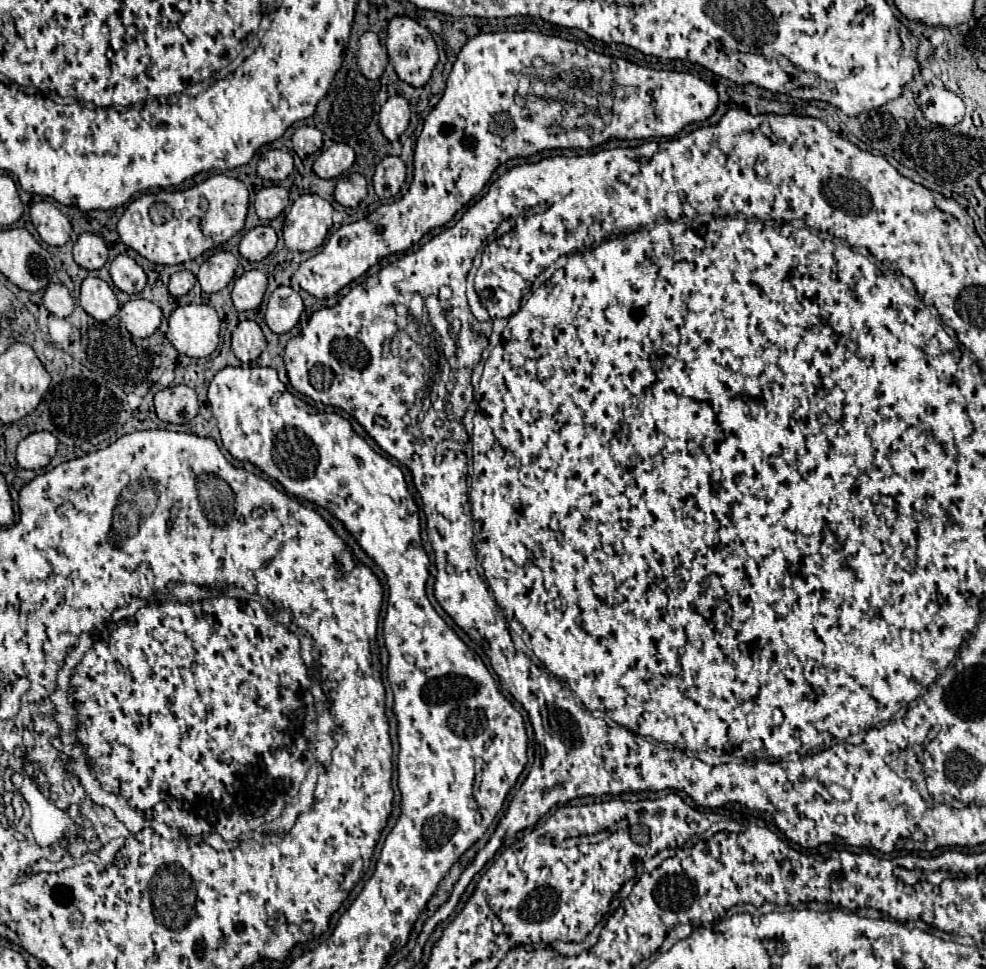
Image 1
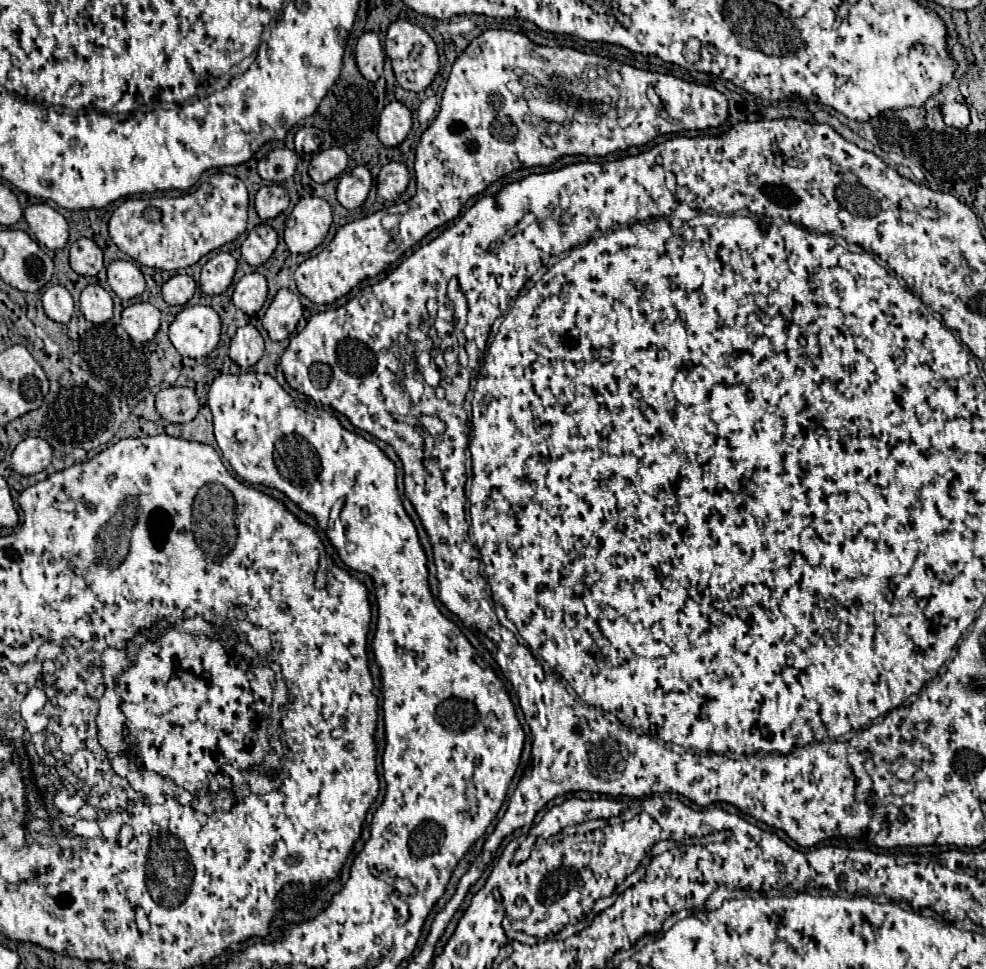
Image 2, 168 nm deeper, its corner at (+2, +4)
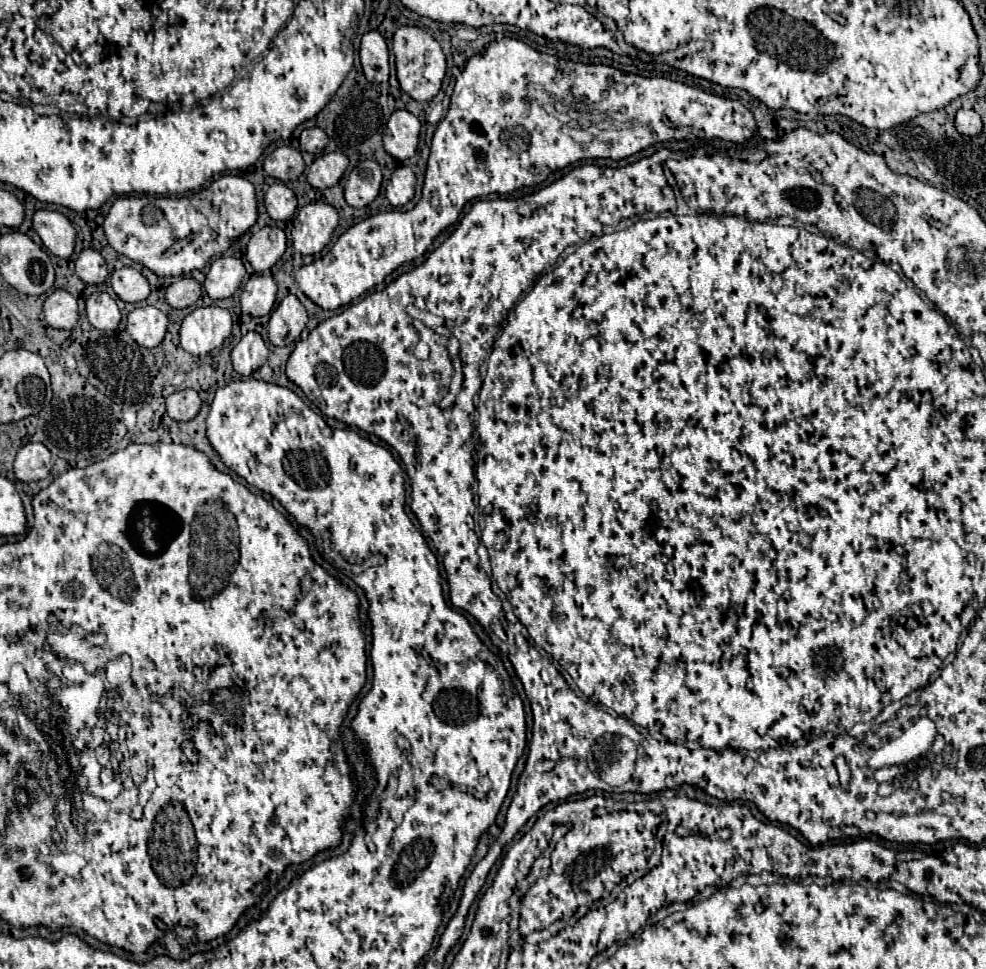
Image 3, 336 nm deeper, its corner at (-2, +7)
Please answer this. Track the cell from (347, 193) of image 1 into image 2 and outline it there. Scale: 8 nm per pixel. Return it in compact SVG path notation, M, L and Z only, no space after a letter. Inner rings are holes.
M356 167L344 173L338 181L338 201L346 209L360 207L372 187L372 175L366 167Z

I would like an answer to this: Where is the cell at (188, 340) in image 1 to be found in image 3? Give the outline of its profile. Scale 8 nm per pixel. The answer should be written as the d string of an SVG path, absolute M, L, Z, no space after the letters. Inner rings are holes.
M218 306L192 310L180 326L180 344L194 356L204 356L218 348L232 332L232 316Z

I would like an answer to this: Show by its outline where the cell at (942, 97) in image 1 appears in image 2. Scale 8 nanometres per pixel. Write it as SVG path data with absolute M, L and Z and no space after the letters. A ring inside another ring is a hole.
M946 103L946 105L942 105L942 115L944 115L944 123L948 127L964 129L964 127L970 125L970 111L962 103Z

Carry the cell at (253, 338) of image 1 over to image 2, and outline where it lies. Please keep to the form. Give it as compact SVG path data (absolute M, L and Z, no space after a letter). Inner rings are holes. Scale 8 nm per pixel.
M252 325L240 327L230 343L228 355L242 369L248 369L254 363L258 363L260 357L264 355L264 339L258 333L258 329Z

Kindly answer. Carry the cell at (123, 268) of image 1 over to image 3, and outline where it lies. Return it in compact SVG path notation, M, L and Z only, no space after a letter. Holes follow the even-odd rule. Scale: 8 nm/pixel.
M124 266L120 270L114 270L110 282L112 282L112 288L118 294L118 298L124 302L138 304L150 294L148 280L142 276L140 270L136 270L132 266Z

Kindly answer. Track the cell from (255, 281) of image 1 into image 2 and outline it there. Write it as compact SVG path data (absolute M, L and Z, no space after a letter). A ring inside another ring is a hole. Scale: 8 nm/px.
M248 273L236 283L232 303L238 309L242 309L246 315L254 315L262 309L262 305L266 303L266 297L268 297L268 287L266 287L264 275Z

